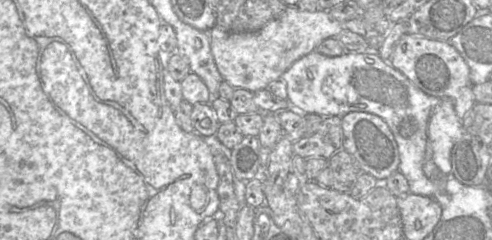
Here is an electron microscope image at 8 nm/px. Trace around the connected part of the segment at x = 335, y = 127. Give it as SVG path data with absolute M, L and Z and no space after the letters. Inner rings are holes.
M324 117L319 130L311 136L305 136L293 142L293 155L304 159L323 158L329 160L342 149L343 130L341 117Z

